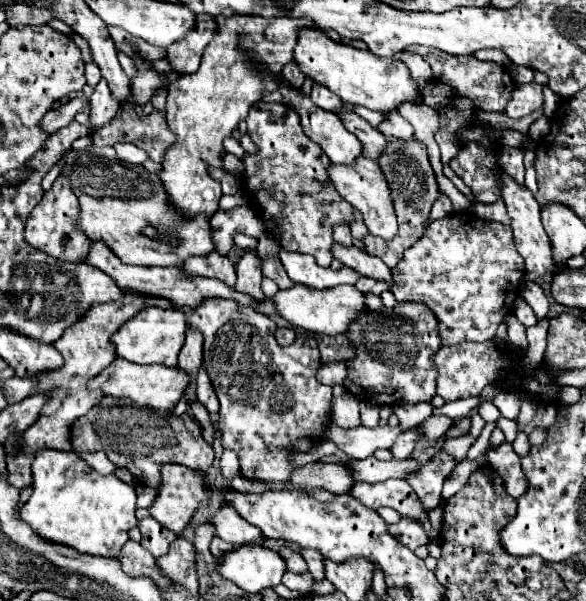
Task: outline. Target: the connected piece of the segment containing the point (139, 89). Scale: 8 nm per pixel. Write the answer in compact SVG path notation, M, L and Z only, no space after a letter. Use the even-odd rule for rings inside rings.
M137 58L135 64L139 68L139 76L135 80L131 80L131 92L139 104L145 104L153 96L153 92L165 84L159 80L159 74L155 70L151 70L151 66L145 60Z

